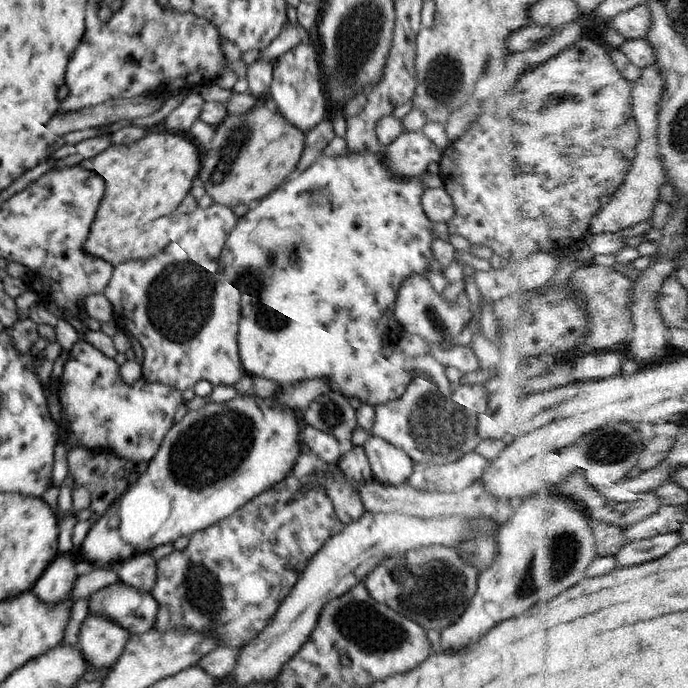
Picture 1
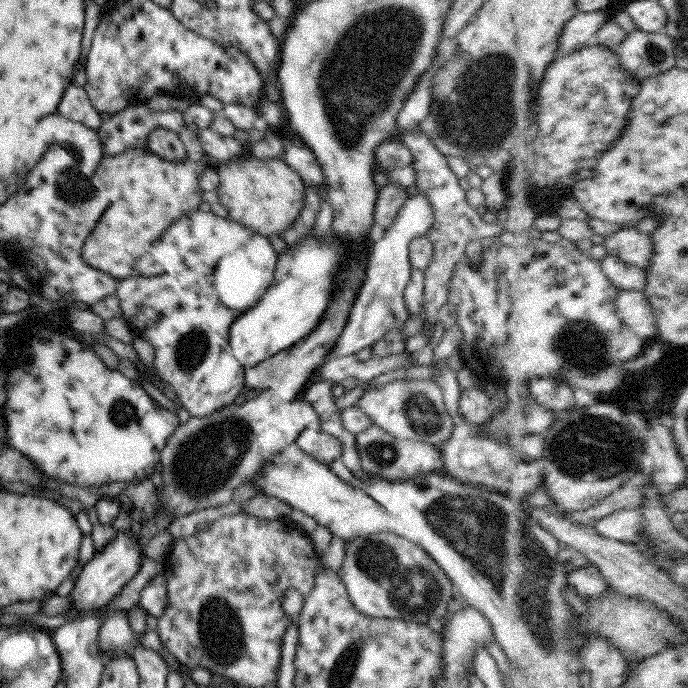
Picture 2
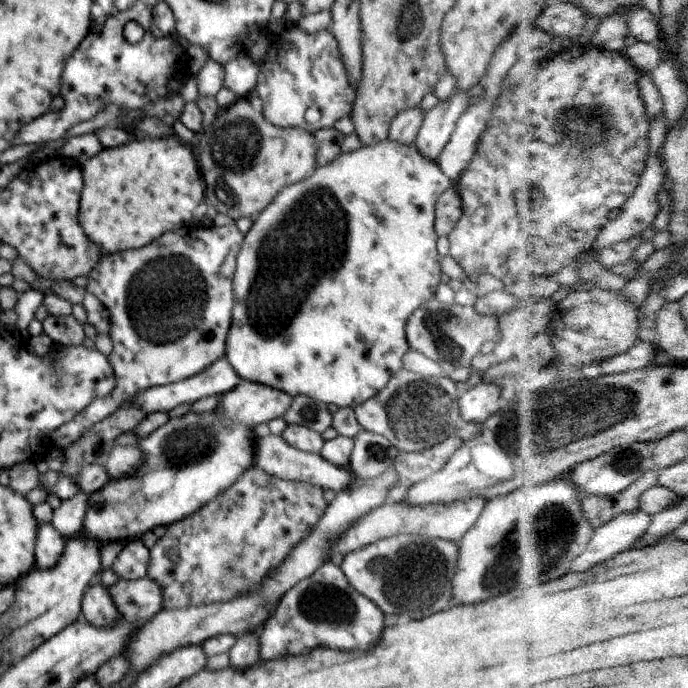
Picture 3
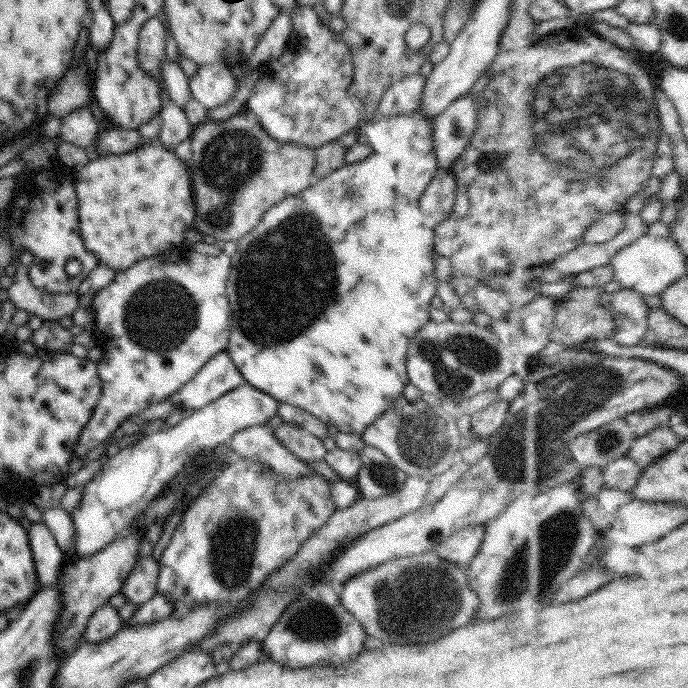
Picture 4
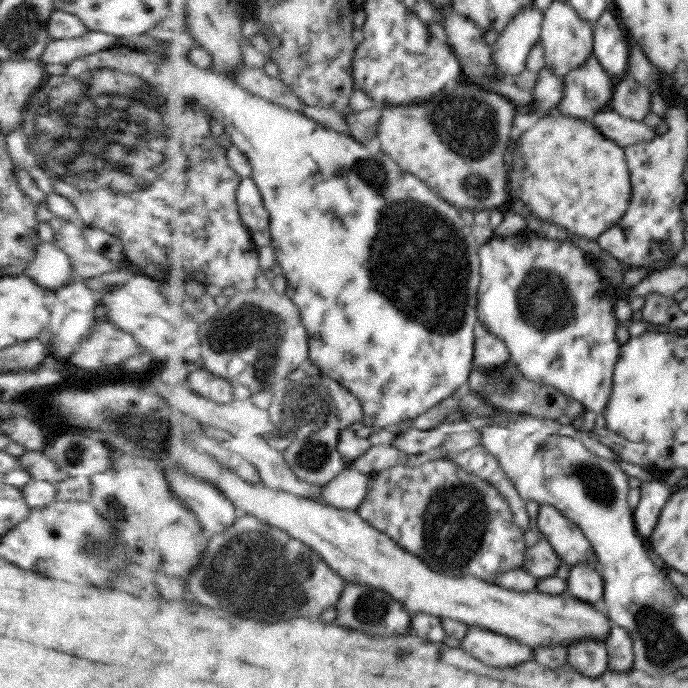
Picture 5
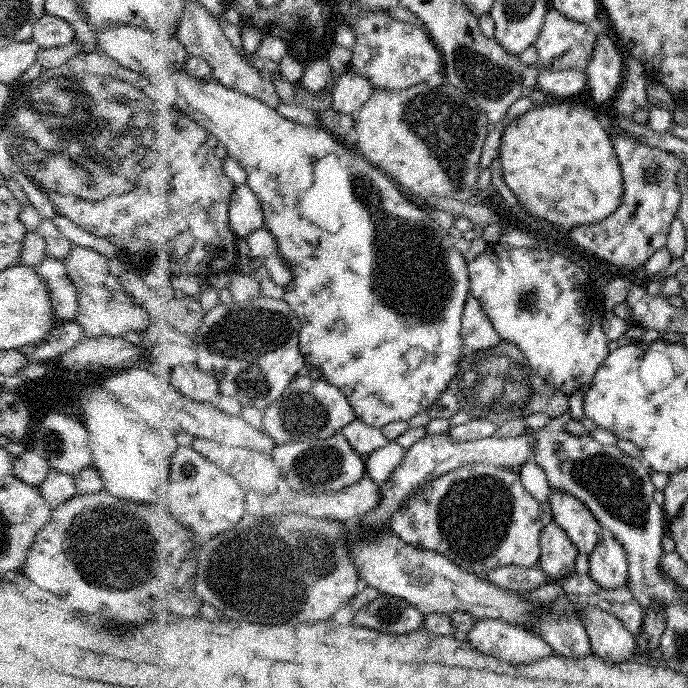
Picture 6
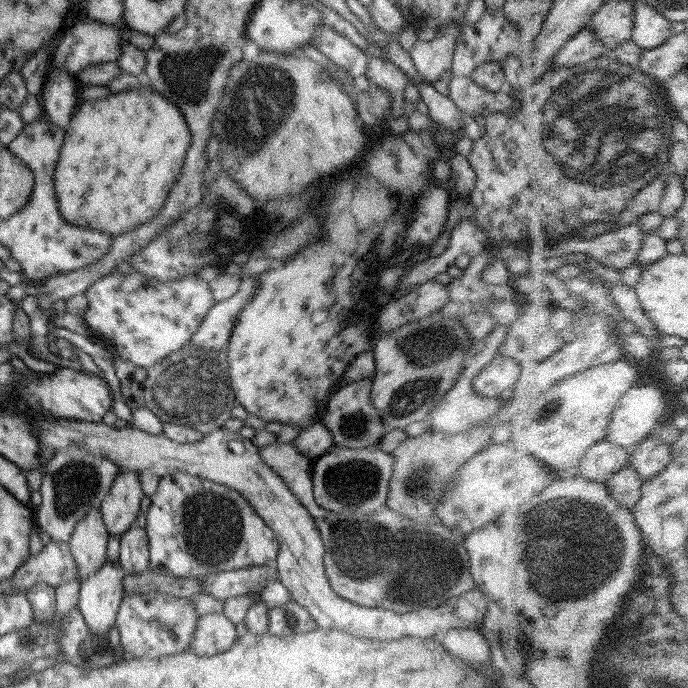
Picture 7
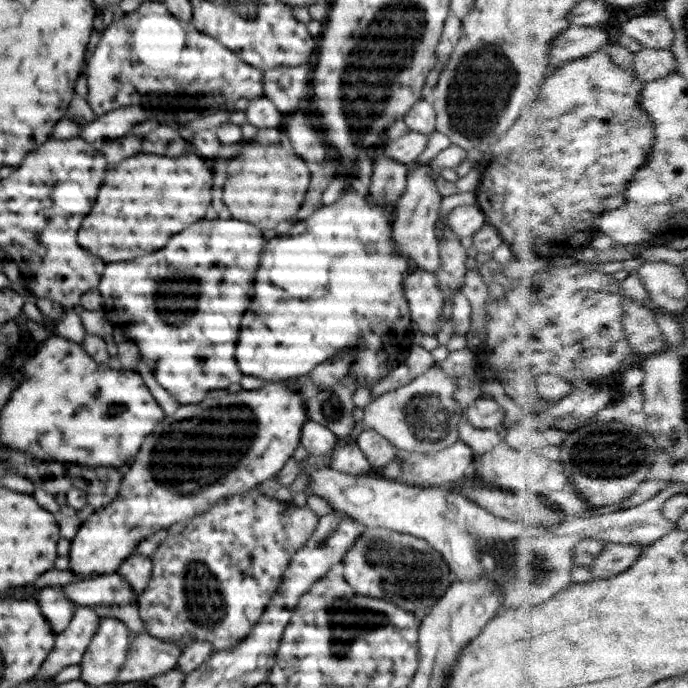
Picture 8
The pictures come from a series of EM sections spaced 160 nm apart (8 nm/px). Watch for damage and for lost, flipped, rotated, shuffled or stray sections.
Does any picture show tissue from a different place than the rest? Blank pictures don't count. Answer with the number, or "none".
none

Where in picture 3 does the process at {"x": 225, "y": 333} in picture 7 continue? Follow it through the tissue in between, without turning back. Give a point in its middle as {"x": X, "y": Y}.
{"x": 220, "y": 378}

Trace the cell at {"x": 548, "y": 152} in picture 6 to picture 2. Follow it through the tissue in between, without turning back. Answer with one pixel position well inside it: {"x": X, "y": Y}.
{"x": 132, "y": 196}

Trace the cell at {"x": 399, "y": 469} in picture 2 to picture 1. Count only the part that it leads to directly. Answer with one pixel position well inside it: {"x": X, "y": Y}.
{"x": 457, "y": 478}

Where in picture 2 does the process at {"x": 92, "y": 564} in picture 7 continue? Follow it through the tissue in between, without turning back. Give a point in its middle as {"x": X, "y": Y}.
{"x": 120, "y": 686}

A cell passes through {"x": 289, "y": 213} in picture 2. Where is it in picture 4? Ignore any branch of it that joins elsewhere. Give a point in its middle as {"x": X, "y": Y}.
{"x": 239, "y": 175}

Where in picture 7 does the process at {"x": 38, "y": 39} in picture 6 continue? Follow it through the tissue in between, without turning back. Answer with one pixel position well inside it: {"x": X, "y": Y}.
{"x": 616, "y": 23}

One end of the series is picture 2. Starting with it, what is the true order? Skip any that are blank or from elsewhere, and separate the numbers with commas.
2, 8, 1, 3, 4, 5, 6, 7

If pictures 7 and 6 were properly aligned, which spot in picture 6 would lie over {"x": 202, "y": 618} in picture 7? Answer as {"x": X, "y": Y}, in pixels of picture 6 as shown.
{"x": 491, "y": 617}

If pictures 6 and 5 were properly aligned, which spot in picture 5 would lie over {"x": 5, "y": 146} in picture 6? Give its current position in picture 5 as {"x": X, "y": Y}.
{"x": 19, "y": 145}

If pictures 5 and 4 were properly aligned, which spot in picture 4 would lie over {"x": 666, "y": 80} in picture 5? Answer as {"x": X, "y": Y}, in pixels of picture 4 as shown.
{"x": 38, "y": 87}

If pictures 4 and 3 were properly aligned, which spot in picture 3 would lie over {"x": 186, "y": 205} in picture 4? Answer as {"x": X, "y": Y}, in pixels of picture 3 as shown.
{"x": 189, "y": 182}

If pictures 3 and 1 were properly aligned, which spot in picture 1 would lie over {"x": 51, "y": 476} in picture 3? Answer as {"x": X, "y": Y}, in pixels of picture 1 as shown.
{"x": 73, "y": 482}

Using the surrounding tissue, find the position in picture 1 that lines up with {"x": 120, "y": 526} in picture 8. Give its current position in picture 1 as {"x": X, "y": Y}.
{"x": 132, "y": 534}

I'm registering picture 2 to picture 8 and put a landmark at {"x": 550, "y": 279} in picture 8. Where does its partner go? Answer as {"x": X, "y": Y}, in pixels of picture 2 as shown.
{"x": 539, "y": 255}

